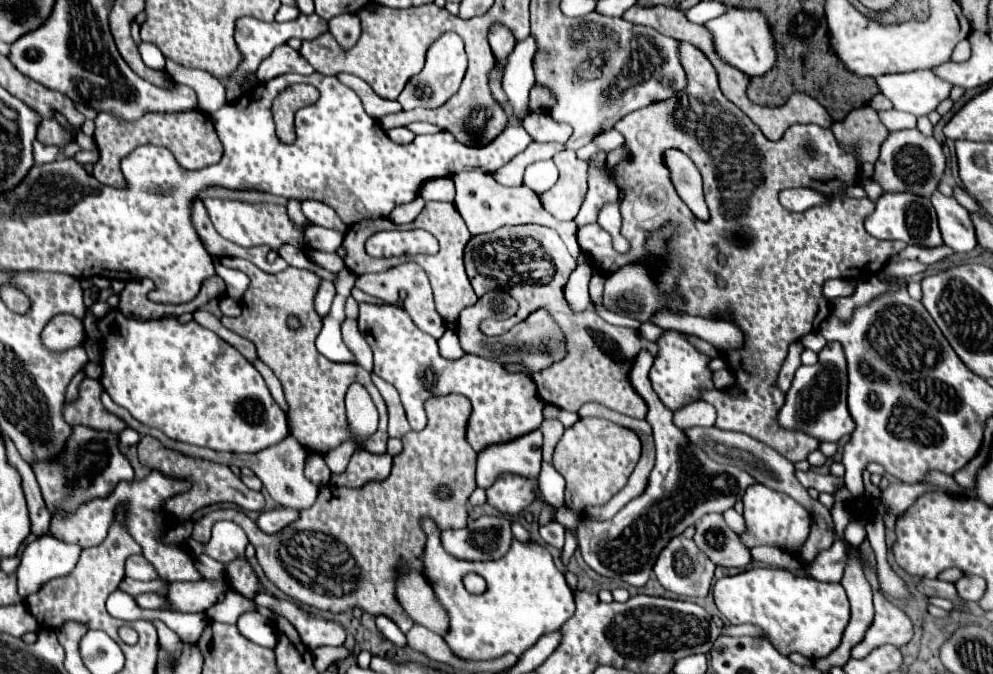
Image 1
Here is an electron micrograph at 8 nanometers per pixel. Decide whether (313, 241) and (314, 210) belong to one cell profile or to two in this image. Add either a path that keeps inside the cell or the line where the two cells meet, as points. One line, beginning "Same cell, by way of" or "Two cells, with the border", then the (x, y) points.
Two cells, with the border (315, 224), (325, 227), (326, 229), (337, 231), (342, 237)

